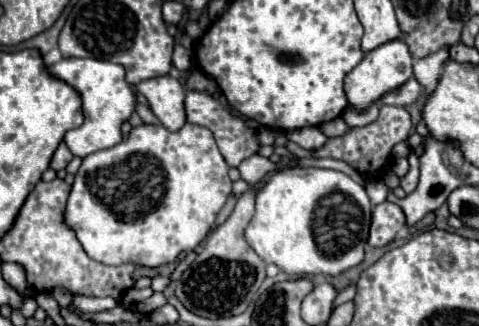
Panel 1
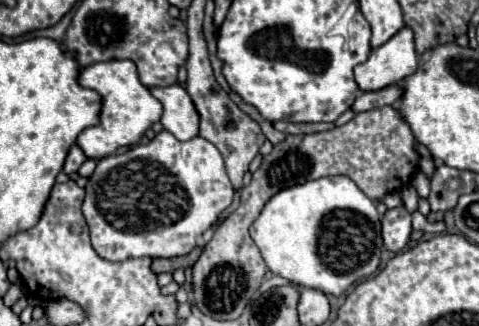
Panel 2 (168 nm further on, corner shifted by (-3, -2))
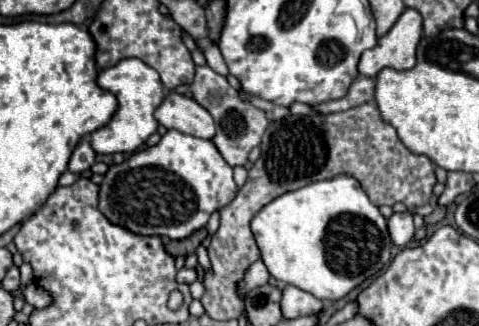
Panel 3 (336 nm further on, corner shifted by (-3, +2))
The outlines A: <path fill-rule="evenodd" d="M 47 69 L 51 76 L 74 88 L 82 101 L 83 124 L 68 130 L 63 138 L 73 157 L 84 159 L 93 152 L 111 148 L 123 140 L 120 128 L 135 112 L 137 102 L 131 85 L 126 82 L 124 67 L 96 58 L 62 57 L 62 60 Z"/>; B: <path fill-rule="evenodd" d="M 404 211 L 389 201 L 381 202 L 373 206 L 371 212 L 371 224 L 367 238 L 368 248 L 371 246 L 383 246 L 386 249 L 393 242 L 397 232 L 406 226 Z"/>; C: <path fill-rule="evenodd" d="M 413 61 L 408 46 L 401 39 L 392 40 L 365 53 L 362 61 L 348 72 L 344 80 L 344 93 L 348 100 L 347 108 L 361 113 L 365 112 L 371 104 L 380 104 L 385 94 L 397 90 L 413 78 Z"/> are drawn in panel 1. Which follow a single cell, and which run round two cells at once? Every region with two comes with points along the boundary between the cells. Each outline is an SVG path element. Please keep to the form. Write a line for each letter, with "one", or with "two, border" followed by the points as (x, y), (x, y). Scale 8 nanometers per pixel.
A: one
B: one
C: one

